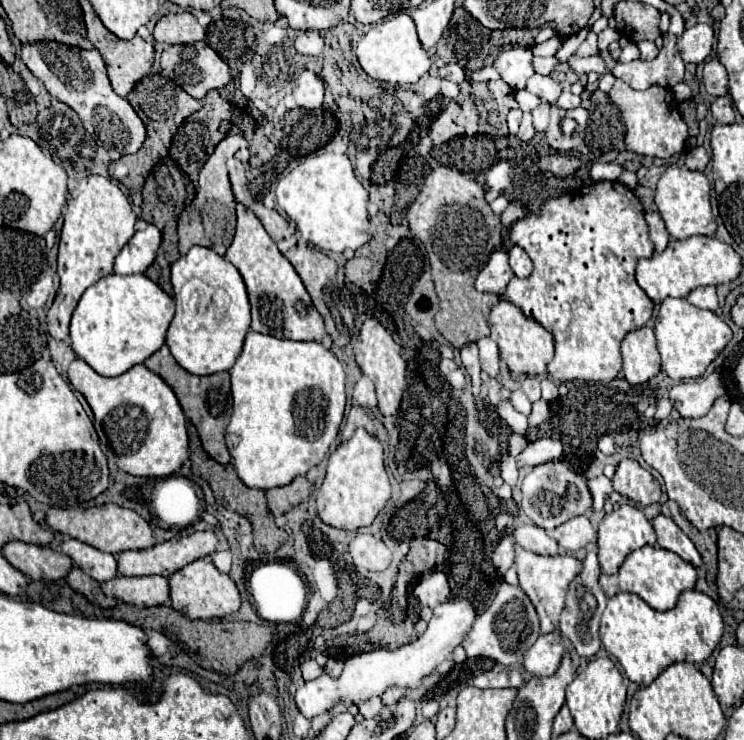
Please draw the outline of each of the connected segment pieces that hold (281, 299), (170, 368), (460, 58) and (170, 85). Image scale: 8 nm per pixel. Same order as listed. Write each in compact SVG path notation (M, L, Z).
M242 203L236 205L238 225L232 245L228 247L224 259L230 261L242 275L250 305L252 305L252 329L264 335L294 339L294 341L322 341L324 337L324 321L320 313L312 307L310 295L304 289L298 273L290 265L290 261L278 251L276 243L264 231L260 219L246 209Z
M164 345L162 349L158 349L152 357L148 357L144 361L144 365L154 371L156 375L160 375L170 387L172 391L176 393L180 405L182 405L182 411L184 415L194 423L194 427L198 429L198 435L202 439L202 447L208 451L208 455L212 459L216 459L218 463L222 465L228 465L230 463L230 453L226 449L226 443L224 443L224 433L226 433L226 425L230 421L230 401L232 401L232 395L230 395L230 375L224 371L224 373L214 373L214 375L208 375L208 377L198 377L198 375L192 375L188 371L184 371L176 361L174 357L170 355L168 347Z
M458 7L450 19L450 25L448 29L444 31L442 39L438 41L438 59L442 59L444 63L458 63L464 71L466 71L466 81L472 85L472 91L474 95L490 95L492 93L488 91L488 83L482 81L470 81L470 75L488 67L488 65L494 65L494 61L498 59L498 55L508 49L510 43L508 43L508 31L490 31L488 27L482 27L470 13L466 13L462 7Z
M148 75L144 77L134 91L126 97L130 99L130 103L134 103L134 111L138 111L138 115L142 115L142 121L146 123L146 143L142 145L142 149L134 155L124 155L118 161L110 163L110 177L118 179L128 191L130 197L134 201L134 205L138 207L142 203L142 185L148 177L148 173L152 171L152 167L168 155L168 147L172 143L172 137L176 133L176 129L180 127L180 121L184 121L188 115L192 115L194 111L198 111L202 107L202 101L190 97L182 87L178 87L172 79L162 77L162 75Z

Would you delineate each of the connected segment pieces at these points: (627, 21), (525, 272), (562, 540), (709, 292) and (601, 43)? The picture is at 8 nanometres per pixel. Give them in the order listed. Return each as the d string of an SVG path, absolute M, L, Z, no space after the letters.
M628 1L628 13L624 13L624 23L616 23L616 27L622 35L640 43L646 39L654 41L660 35L658 23L660 23L658 9L640 1Z
M512 247L508 255L510 255L510 267L516 277L528 277L532 273L532 261L522 247Z
M586 515L578 519L570 519L570 523L562 523L550 533L564 551L578 551L584 549L590 541L596 539L596 531Z
M696 287L690 295L688 301L700 309L716 311L718 309L718 297L716 297L716 287Z
M606 27L606 29L598 35L598 49L608 49L608 45L610 45L612 41L618 41L618 39L620 39L620 33L618 33L616 29Z

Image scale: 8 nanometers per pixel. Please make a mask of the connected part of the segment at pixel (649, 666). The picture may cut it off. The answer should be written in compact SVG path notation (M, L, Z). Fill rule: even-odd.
M684 591L678 605L664 613L648 607L634 593L616 593L608 599L600 621L600 639L608 655L616 657L626 677L638 685L650 685L668 665L678 661L702 665L720 643L722 631L724 623L716 603L698 591Z

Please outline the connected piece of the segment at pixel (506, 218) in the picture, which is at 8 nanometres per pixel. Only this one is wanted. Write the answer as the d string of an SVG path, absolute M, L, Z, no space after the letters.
M512 201L512 203L506 207L506 211L502 213L502 225L512 225L512 223L524 219L526 213L528 213L528 211L526 211L526 207L522 205L522 201Z

